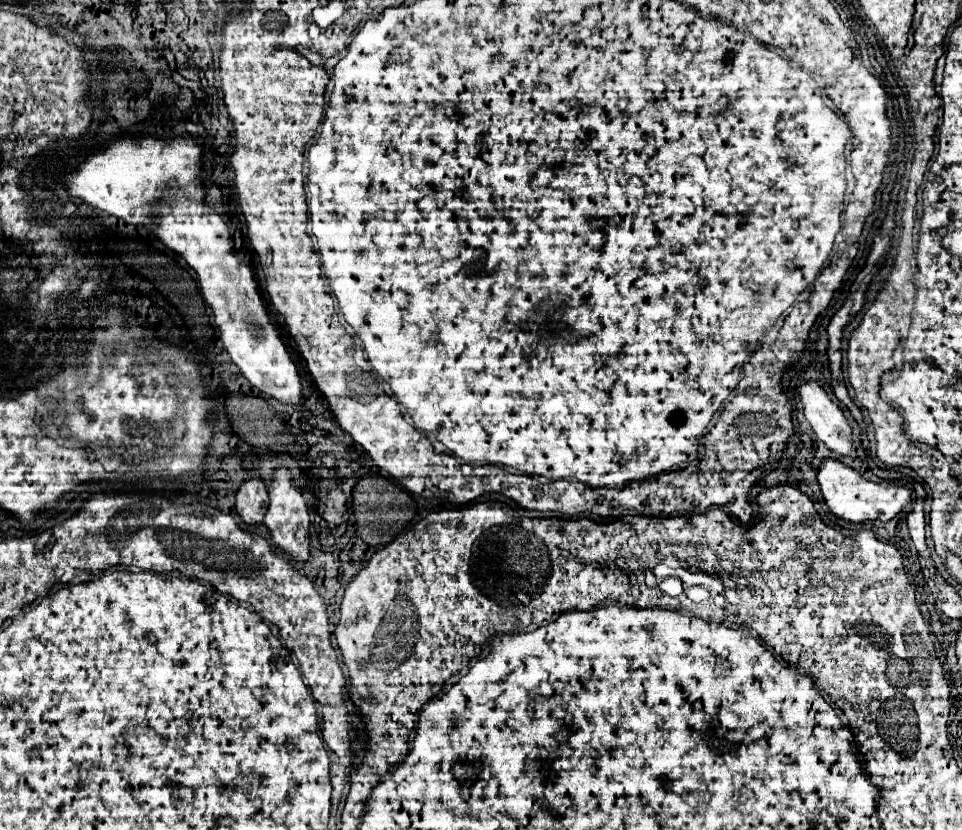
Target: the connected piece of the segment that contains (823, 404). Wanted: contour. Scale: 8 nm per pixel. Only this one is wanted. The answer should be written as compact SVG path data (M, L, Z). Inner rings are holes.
M804 382L798 388L806 420L818 440L822 440L838 456L848 456L852 448L852 430L842 410L828 398L818 382Z

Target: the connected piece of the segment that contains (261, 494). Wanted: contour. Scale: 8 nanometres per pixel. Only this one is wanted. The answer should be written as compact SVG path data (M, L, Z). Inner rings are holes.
M250 478L242 482L236 492L236 510L246 524L262 522L268 504L268 490L262 478Z

